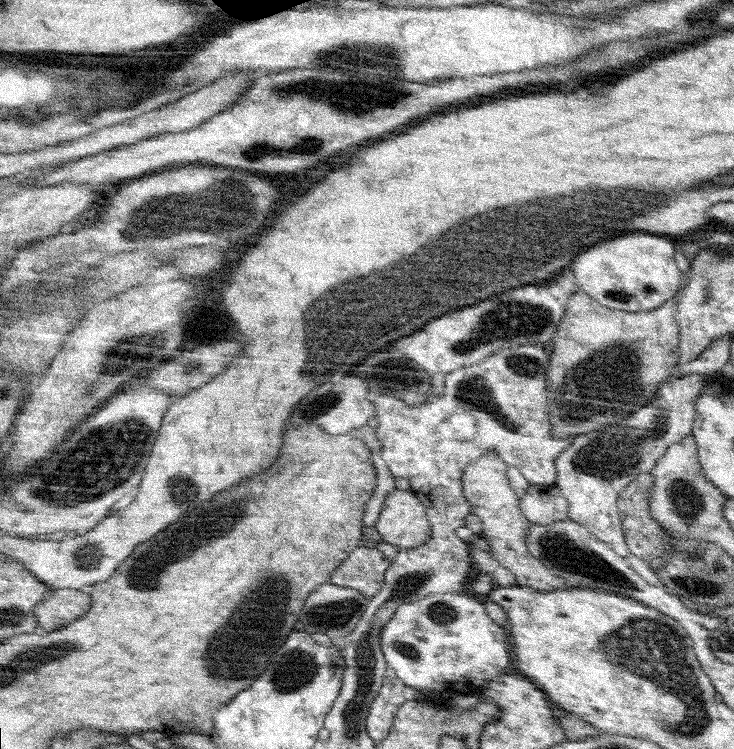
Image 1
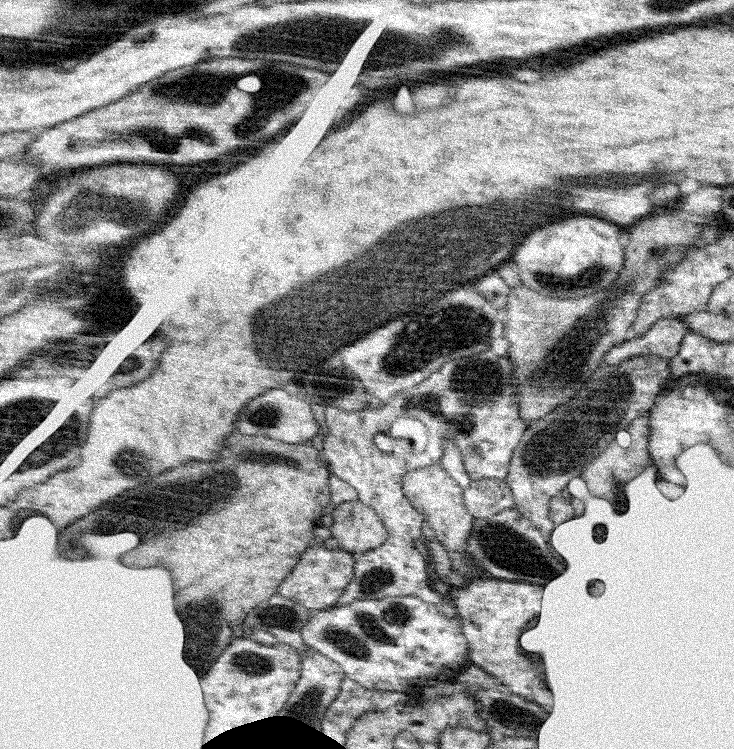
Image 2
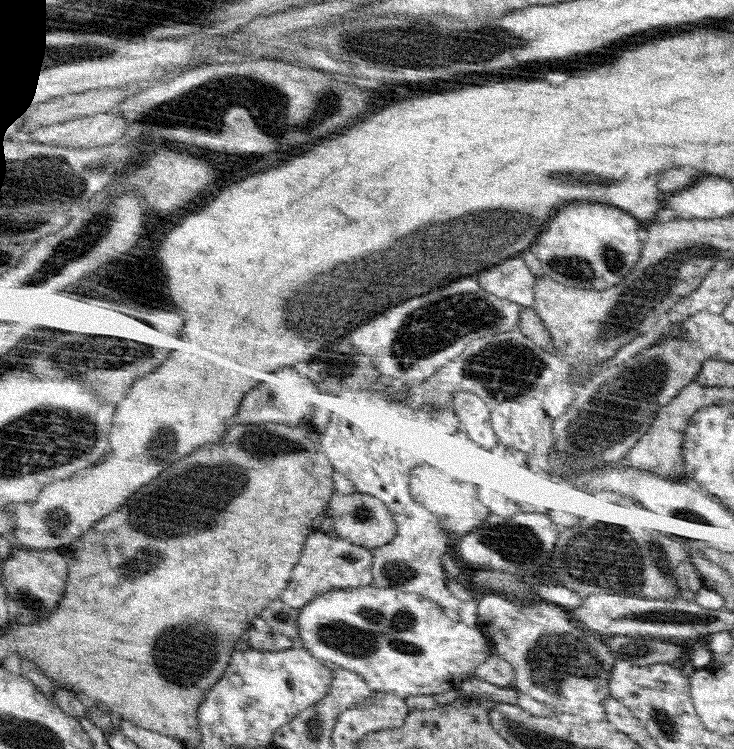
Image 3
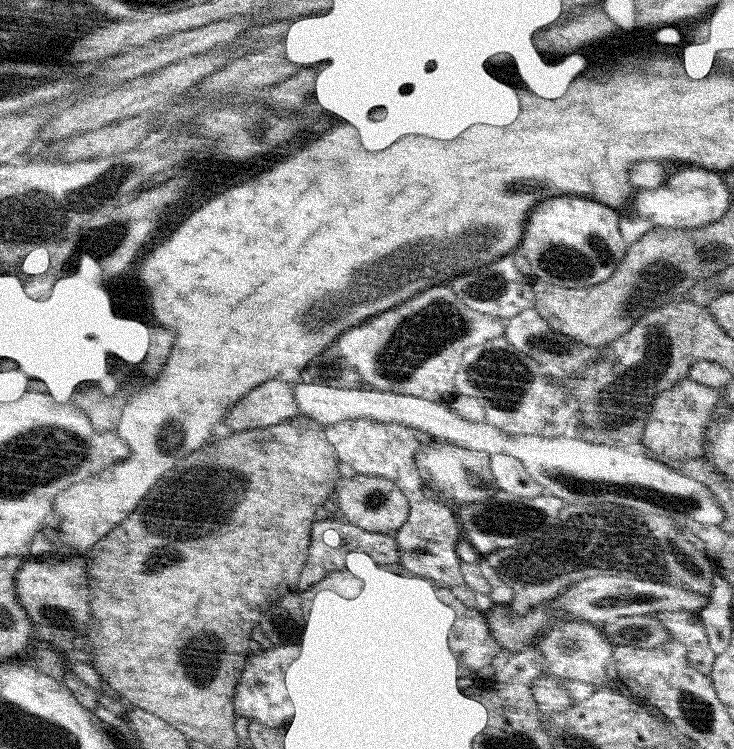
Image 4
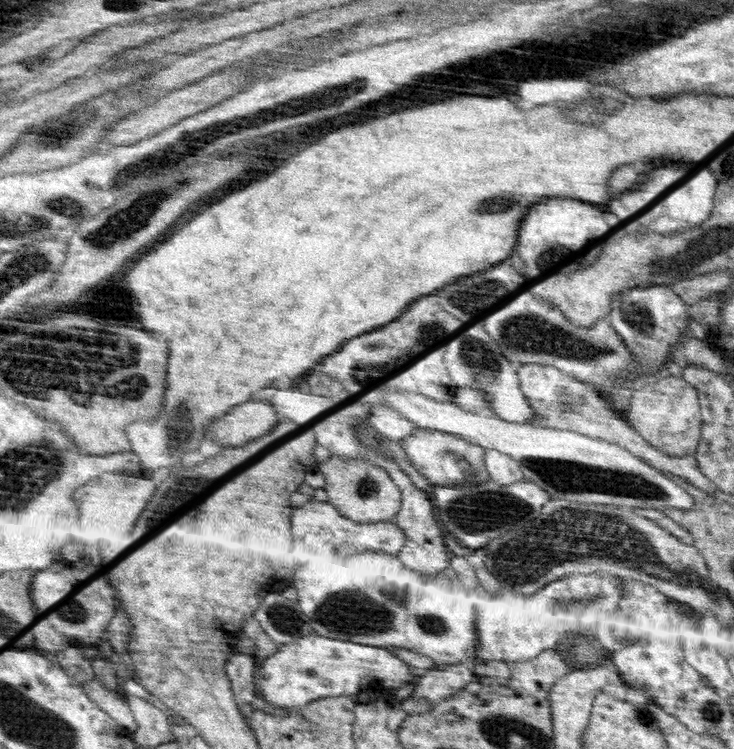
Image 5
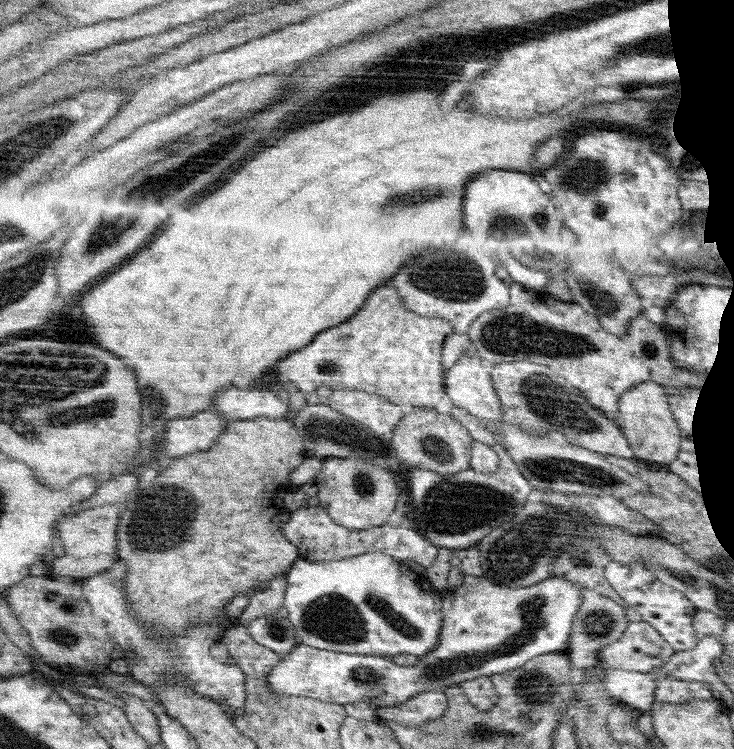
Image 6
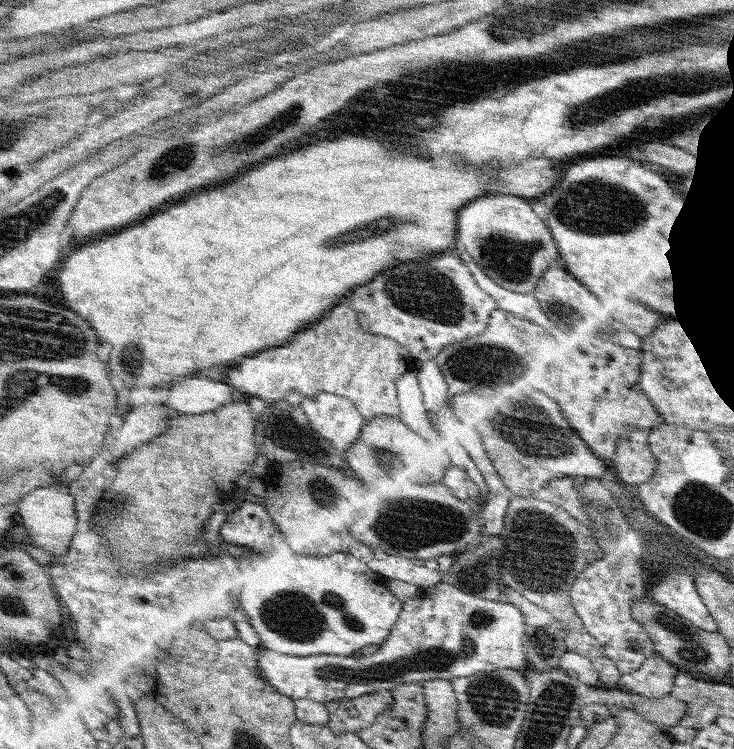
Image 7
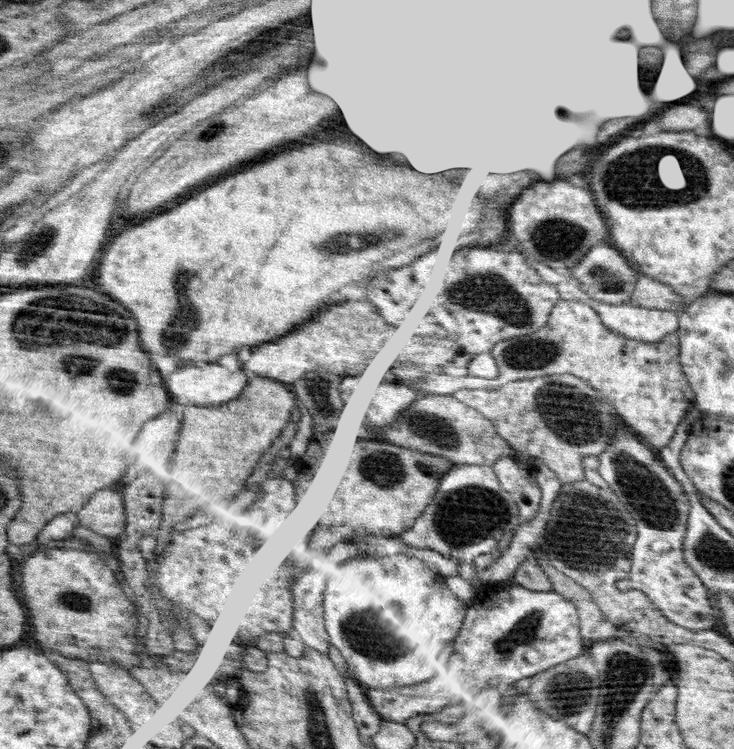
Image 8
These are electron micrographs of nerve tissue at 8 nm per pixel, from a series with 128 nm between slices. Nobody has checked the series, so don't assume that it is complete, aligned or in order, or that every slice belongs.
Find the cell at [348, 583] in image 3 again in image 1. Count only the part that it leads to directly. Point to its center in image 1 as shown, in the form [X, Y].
[367, 570]

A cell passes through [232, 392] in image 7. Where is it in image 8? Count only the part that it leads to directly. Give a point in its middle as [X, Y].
[207, 385]

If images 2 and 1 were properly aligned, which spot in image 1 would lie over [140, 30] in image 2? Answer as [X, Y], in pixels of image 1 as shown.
[212, 39]

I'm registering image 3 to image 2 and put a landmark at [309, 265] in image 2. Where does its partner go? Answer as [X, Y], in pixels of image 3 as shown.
[338, 246]

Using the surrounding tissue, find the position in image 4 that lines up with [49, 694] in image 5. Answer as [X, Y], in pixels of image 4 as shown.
[47, 700]

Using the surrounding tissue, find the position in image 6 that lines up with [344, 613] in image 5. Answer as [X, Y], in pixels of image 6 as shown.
[329, 621]

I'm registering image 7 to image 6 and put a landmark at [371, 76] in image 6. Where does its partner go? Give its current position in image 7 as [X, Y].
[387, 95]

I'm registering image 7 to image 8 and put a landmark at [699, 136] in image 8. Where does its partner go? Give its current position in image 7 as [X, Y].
[649, 172]

